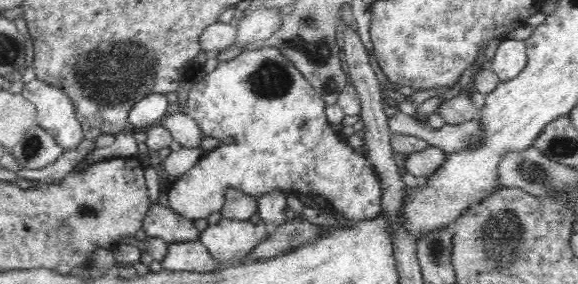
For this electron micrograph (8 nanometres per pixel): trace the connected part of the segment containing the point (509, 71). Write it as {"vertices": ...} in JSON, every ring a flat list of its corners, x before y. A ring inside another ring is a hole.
{"vertices":[[505,37,493,57,492,70,498,75,500,82,505,82,517,78,527,60,525,42]]}

